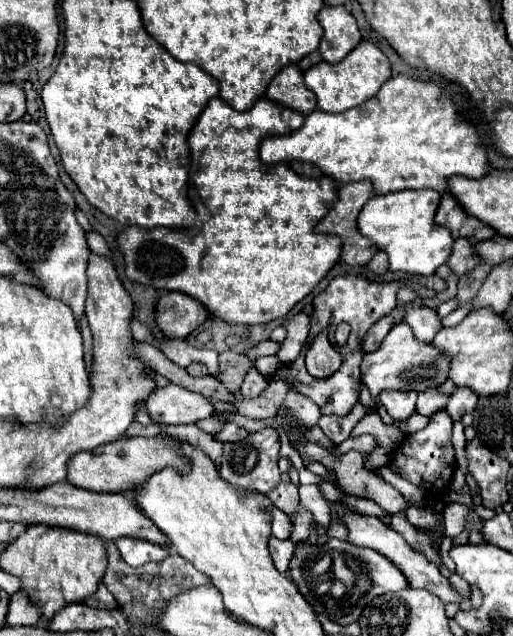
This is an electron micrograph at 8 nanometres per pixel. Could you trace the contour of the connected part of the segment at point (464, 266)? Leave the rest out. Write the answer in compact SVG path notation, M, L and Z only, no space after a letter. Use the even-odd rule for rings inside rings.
M456 239L450 261L448 261L452 271L456 271L458 275L464 275L472 267L476 267L478 263L480 263L480 259L478 259L478 253L476 253L474 245L468 239Z

